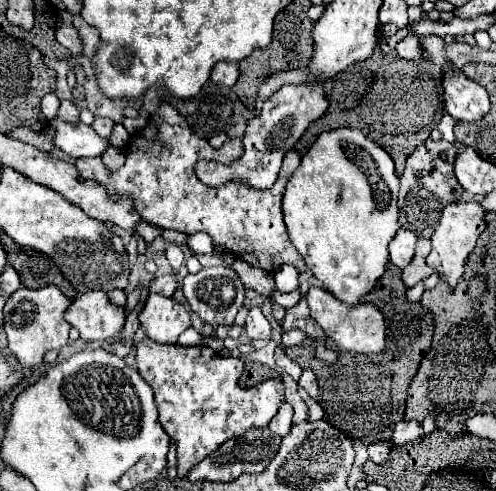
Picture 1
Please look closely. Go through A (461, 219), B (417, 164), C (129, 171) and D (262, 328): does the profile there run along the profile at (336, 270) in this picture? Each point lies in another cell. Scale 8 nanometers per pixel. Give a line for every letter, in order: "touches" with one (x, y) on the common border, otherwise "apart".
A: apart
B: touches (397, 204)
C: touches (285, 222)
D: apart

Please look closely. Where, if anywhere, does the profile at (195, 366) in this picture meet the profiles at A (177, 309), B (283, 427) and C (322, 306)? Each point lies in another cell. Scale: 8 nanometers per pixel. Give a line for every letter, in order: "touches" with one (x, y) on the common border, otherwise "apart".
A: touches (159, 342)
B: touches (276, 413)
C: apart

